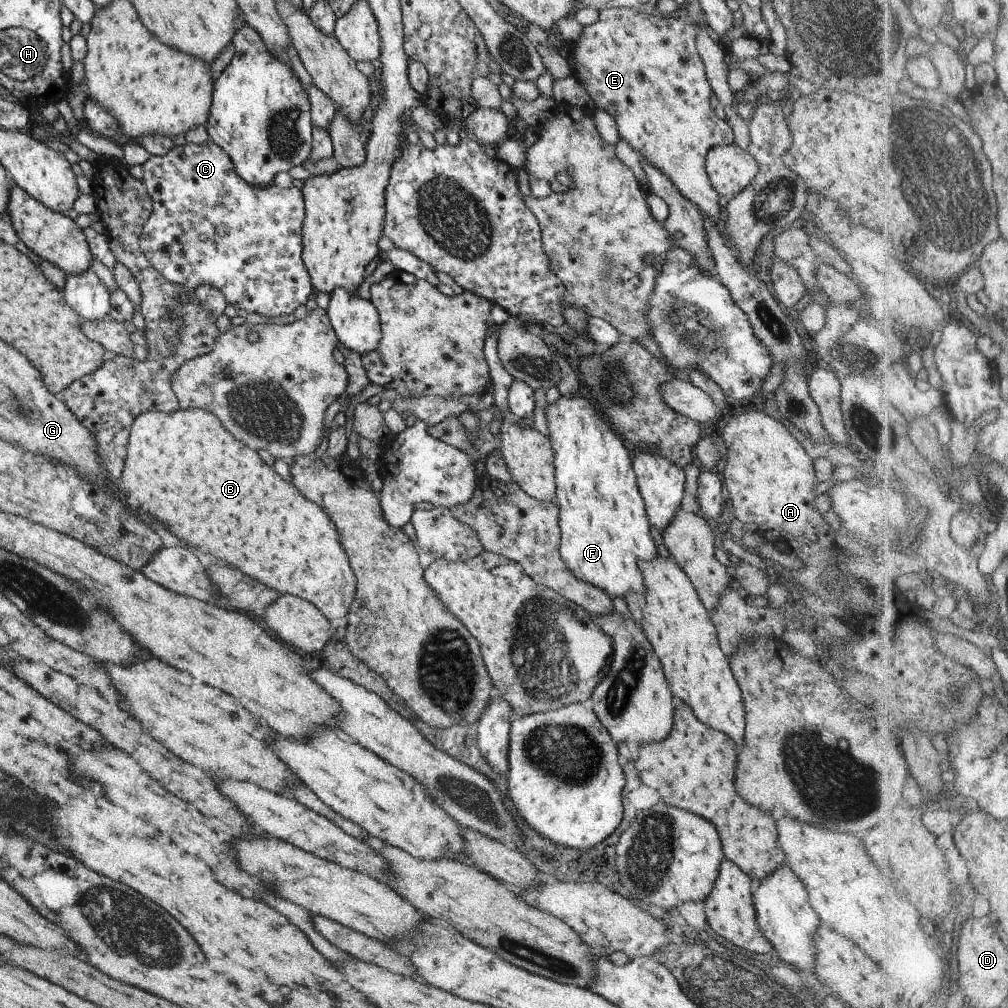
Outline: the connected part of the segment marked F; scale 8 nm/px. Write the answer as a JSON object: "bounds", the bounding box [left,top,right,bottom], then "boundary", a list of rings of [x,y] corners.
{"bounds":[544,393,657,598],"boundary":[[[577,393],[559,395],[555,402],[547,403],[544,417],[553,453],[559,556],[575,578],[600,588],[609,598],[624,598],[629,591],[642,593],[636,562],[651,560],[657,553],[636,485],[631,452],[607,420]]]}

